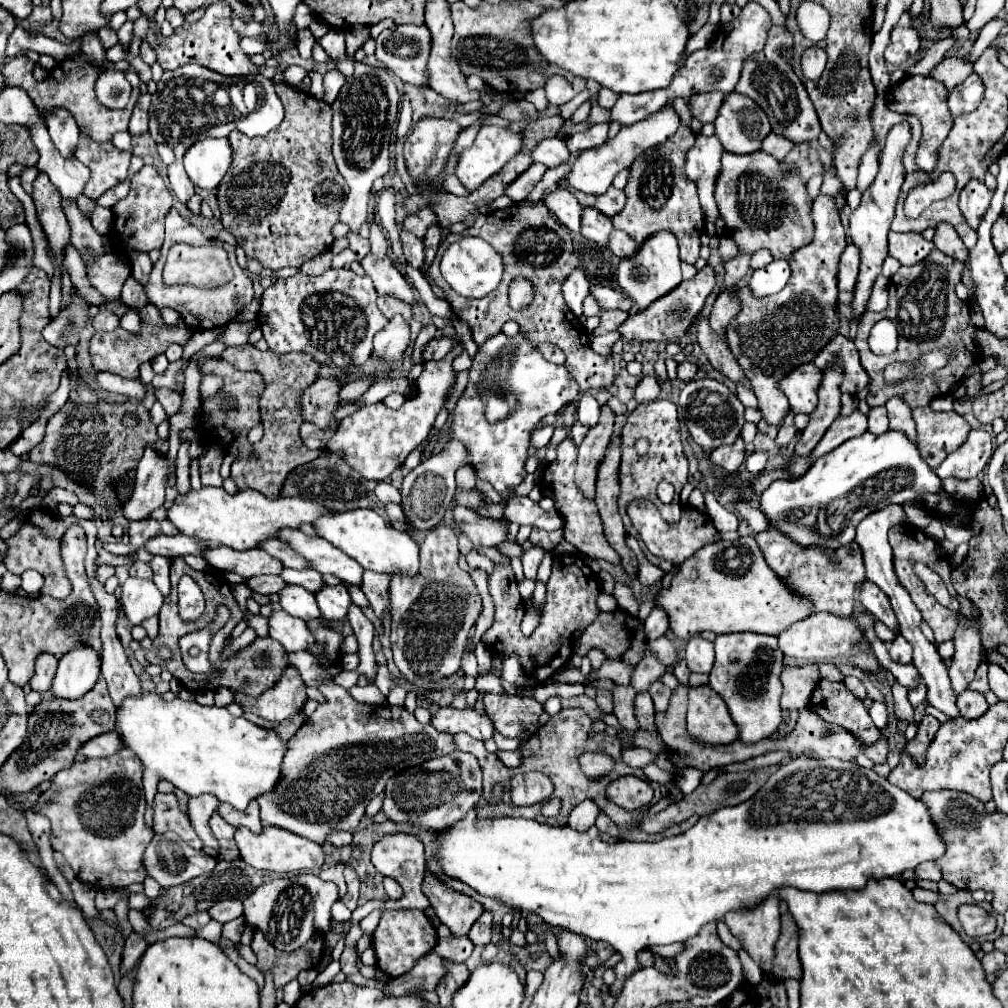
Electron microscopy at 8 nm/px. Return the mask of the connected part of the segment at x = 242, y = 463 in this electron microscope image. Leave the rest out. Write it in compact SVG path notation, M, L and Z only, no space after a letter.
M249 343L227 347L221 357L235 369L259 371L265 379L265 393L261 397L261 423L265 427L265 435L259 443L253 445L253 455L233 463L231 479L239 489L255 489L265 497L277 497L279 487L283 485L283 479L291 469L319 457L319 451L309 451L299 437L299 427L303 423L303 417L299 413L299 395L317 379L319 363L303 353L277 355L273 351L259 351Z

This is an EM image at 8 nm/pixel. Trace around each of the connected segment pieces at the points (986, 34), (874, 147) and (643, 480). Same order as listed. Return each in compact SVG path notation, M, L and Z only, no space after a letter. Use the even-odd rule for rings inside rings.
M993 19L985 27L980 30L980 34L970 52L964 56L964 59L975 63L977 59L983 54L985 49L989 47L997 38L1001 29L1006 25L1002 19Z
M871 139L871 145L869 145L869 149L865 151L865 155L863 155L861 163L859 163L859 177L857 177L857 189L859 189L859 191L867 189L869 183L875 179L875 175L877 175L877 165L879 165L879 161L877 161L879 151L881 151L881 149L879 149L877 139Z
M653 401L647 405L637 405L637 409L627 417L625 427L639 427L637 437L649 439L649 451L645 457L639 457L635 453L635 447L621 447L623 457L621 457L621 467L619 467L619 477L621 477L621 495L619 495L619 505L621 505L621 517L625 523L625 531L631 535L637 535L635 527L629 521L627 511L623 511L631 501L635 499L647 499L651 501L661 517L667 523L677 523L681 517L681 503L679 503L679 493L683 485L689 481L687 473L687 459L683 455L681 447L681 437L679 437L679 419L677 419L677 407L671 401ZM661 481L669 481L675 487L675 499L669 505L663 505L655 493L657 485Z

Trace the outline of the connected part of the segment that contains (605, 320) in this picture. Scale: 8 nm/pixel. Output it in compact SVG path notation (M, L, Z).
M603 311L601 313L601 323L599 327L591 333L591 335L603 335L603 333L609 333L609 331L617 331L619 325L627 319L627 313L625 311Z

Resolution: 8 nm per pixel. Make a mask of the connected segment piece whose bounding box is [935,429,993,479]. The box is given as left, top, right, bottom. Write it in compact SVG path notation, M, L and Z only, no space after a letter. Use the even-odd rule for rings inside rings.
M985 429L971 431L967 441L937 467L939 477L957 477L973 479L979 471L985 469L993 453L993 437Z

